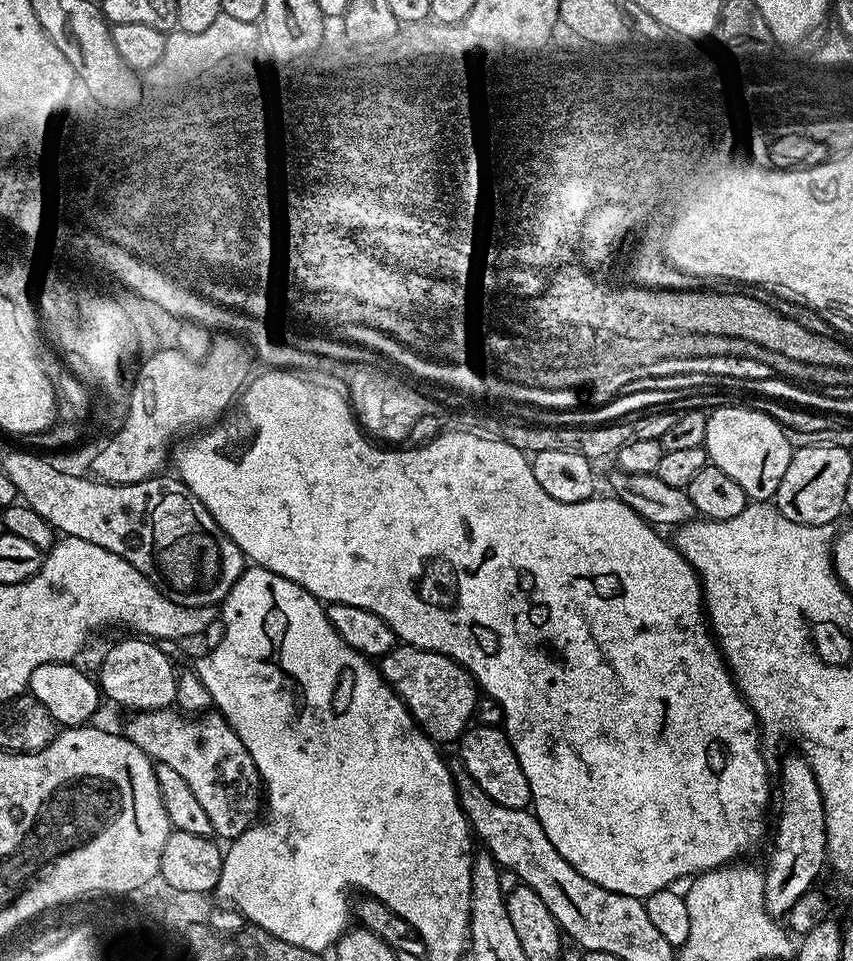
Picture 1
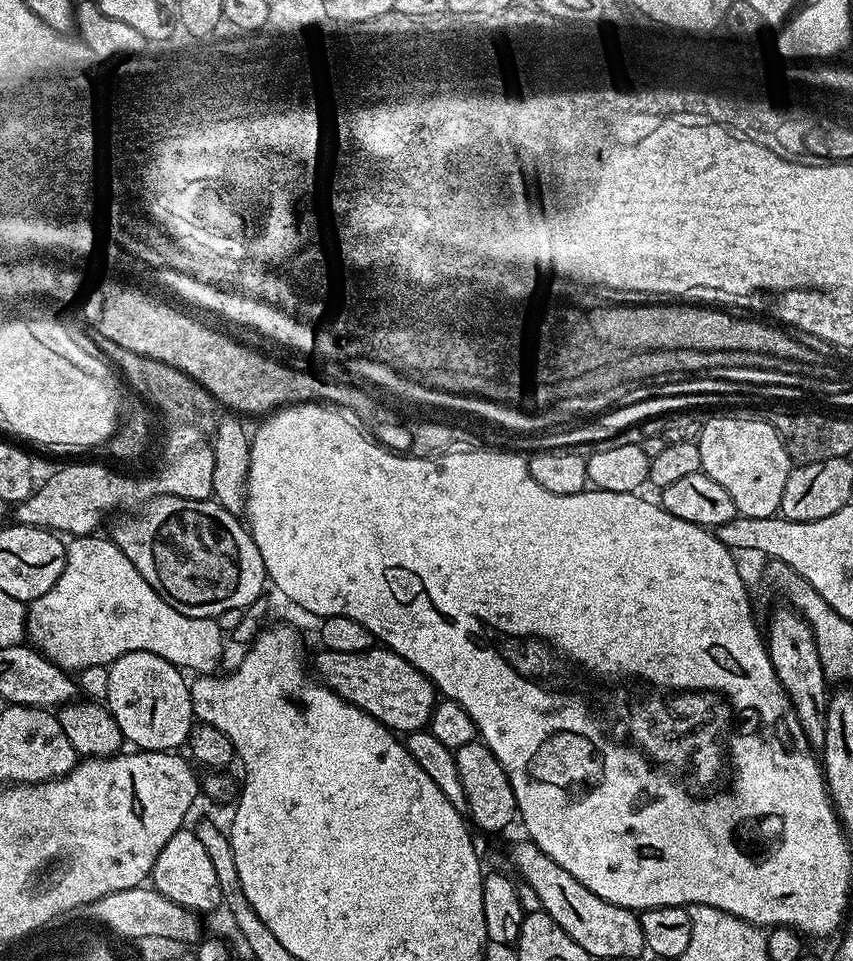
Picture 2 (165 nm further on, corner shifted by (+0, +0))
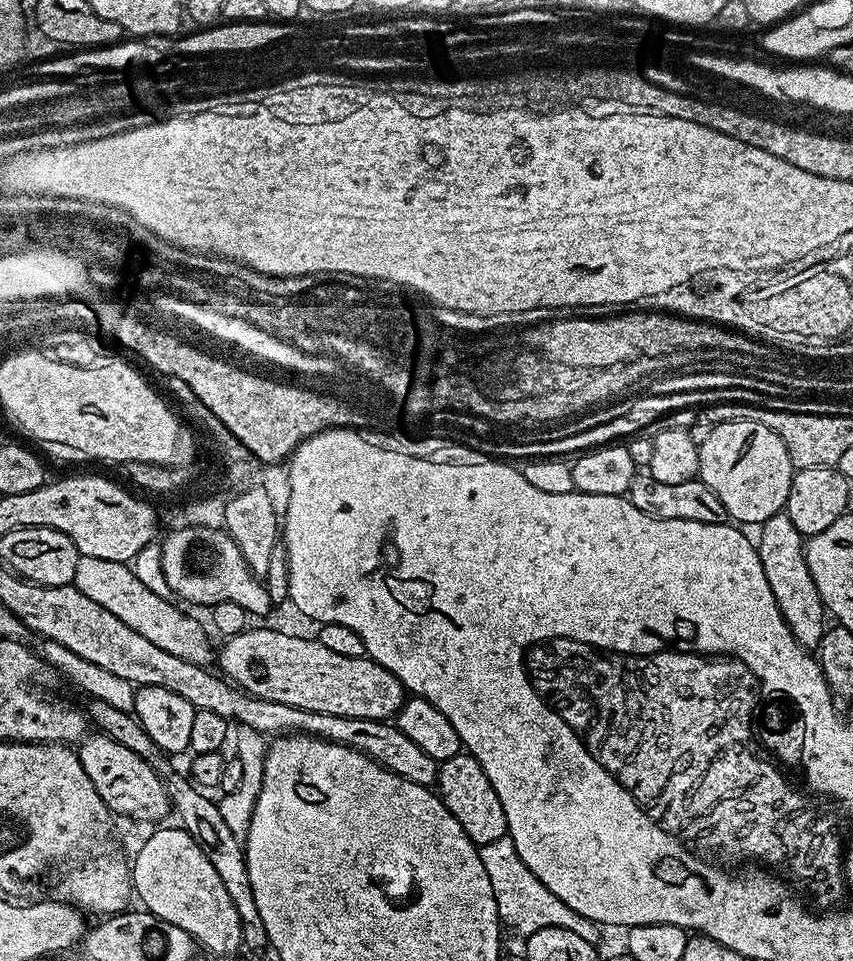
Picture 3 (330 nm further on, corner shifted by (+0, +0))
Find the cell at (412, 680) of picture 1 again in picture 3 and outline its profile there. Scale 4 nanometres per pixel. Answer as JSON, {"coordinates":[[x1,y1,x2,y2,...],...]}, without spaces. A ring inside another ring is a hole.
{"coordinates":[[249,627,247,630,241,630,235,634,229,635,228,640,221,648,218,648,218,660,220,656,219,671,231,683,238,688,243,688,249,696,256,696,259,700,269,700,270,702,282,702,286,706,294,706,301,708,307,712,317,712,318,714,334,714,335,716,345,716,346,718,362,718,363,720,383,720,391,721,396,713,400,711,400,707,404,705,406,699,406,689,404,684,395,676,390,674,390,670,383,668,378,662,369,660,367,655,359,656,358,658,346,658,342,654,334,654,334,650,326,650,326,646,322,646,319,639,312,638,307,640,304,636,291,636,288,632,275,632,272,628,255,628]]}

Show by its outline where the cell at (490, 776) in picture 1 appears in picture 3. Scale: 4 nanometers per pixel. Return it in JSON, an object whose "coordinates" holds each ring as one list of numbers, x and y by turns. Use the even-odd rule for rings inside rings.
{"coordinates":[[461,754,439,761,435,787,440,800,448,807,450,814,458,818,462,830,473,844,481,846,508,835,506,810,502,810,502,802,498,802,498,794,494,794,494,786,490,786,490,778,486,778,486,770,482,770,475,756]]}

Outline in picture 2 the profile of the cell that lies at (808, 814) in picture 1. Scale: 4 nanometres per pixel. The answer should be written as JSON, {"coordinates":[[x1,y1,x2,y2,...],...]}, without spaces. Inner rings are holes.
{"coordinates":[[791,606,776,608,766,624,766,643,768,657,774,666,774,674,788,695,788,702,798,714,798,722,806,734,809,744,823,745,824,715,828,709,830,681,824,677,822,658,818,658,818,646,814,642,812,628,807,620]]}

